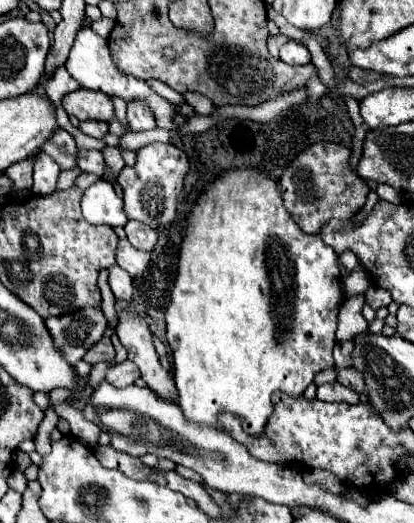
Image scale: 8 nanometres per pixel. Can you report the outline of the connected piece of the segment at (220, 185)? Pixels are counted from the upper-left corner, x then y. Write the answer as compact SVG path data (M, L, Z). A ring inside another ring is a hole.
M239 167L227 169L219 173L199 195L195 207L187 215L187 227L183 231L183 241L179 247L179 261L177 261L177 277L171 291L171 301L165 311L167 321L167 341L173 351L173 365L175 373L173 379L179 389L179 407L189 421L211 425L219 429L217 415L229 411L237 417L243 417L243 429L249 435L261 437L265 431L265 423L273 411L271 407L271 393L283 391L287 395L301 395L305 387L313 381L315 373L333 367L333 345L335 345L335 329L337 329L337 313L343 301L341 291L341 277L337 267L335 251L321 241L319 235L307 235L299 229L299 225L289 217L287 209L283 207L279 185L267 177L265 171L255 167Z

